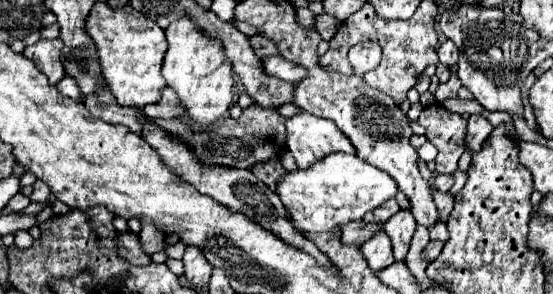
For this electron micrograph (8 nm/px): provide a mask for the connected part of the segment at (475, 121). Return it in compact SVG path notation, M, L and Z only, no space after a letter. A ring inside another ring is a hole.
M472 114L468 118L468 136L466 136L466 144L472 148L472 152L478 152L484 144L484 140L490 136L492 132L492 124L480 116L480 114Z

